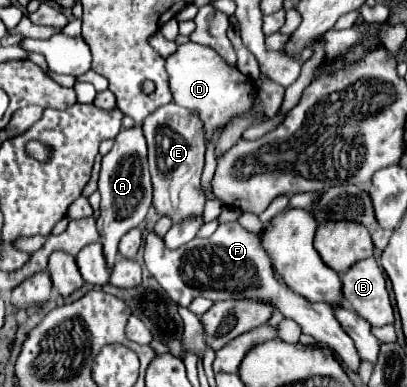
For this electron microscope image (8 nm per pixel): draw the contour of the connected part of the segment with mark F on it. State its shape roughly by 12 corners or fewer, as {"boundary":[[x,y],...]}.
{"boundary":[[237,221],[145,265],[181,307],[255,299],[359,367],[327,303],[279,283],[259,237]]}

